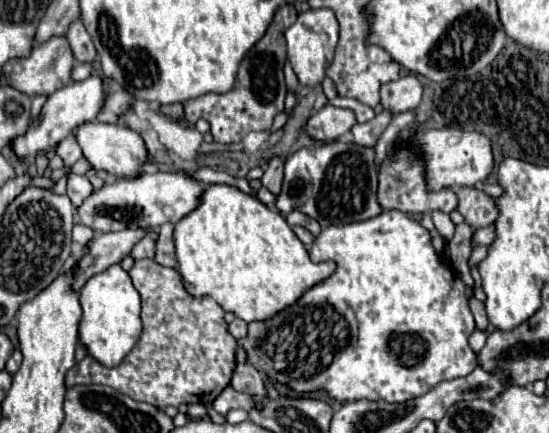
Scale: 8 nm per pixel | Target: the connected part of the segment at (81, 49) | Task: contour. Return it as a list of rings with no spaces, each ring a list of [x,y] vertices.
[[[77,18],[75,22],[71,22],[65,38],[69,40],[71,44],[71,50],[73,50],[73,56],[77,62],[93,62],[95,60],[95,46],[91,42],[91,36],[87,34],[81,18]]]

